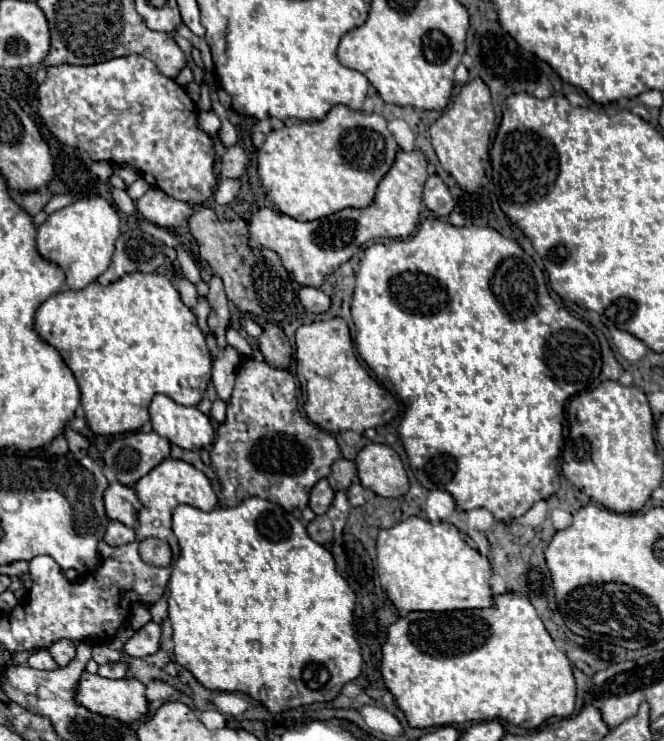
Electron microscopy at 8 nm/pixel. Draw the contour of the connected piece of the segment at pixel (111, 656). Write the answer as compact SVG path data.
M97 643L93 645L93 661L97 661L99 665L103 663L117 663L121 659L121 653L103 645L103 643Z

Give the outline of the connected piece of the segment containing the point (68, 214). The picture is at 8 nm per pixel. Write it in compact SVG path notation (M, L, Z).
M85 197L49 215L37 231L37 249L45 259L57 263L65 271L67 287L77 291L107 271L119 237L119 227L121 219L109 201L103 197Z

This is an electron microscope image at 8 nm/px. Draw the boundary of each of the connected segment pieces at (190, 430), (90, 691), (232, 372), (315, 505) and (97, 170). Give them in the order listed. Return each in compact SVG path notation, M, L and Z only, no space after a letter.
M157 395L149 407L153 431L181 449L203 449L215 439L211 419L197 407L175 403L167 395Z
M87 671L81 675L77 701L93 713L109 715L125 723L145 717L149 709L145 685L139 679L115 681L101 675L91 675Z
M218 347L219 356L213 360L211 382L217 389L217 395L221 401L229 401L231 399L231 391L233 391L233 383L235 383L237 368L241 363L241 357L231 347Z
M321 479L313 491L311 491L311 497L309 497L309 507L313 509L315 515L323 515L329 507L331 507L331 501L335 497L335 491L329 487L327 479Z
M95 161L95 163L91 165L91 171L93 171L103 183L107 183L107 179L109 179L111 173L113 173L113 167L111 167L107 161Z

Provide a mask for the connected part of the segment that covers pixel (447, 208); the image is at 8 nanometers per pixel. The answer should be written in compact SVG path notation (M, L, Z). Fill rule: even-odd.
M431 175L427 179L423 201L437 217L447 217L455 207L455 199L451 197L449 187L441 181L439 175Z

